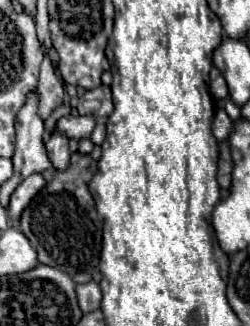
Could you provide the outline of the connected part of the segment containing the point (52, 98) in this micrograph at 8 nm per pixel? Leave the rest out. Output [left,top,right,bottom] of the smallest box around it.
[37,44,65,120]

